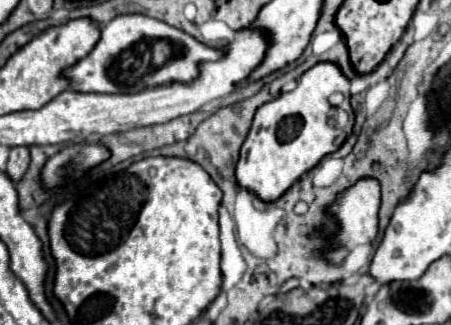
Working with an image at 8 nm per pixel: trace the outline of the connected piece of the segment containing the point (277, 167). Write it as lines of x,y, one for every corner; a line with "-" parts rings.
324,61
308,69
294,91
282,93
278,99
264,103
256,111
250,133
240,149
240,161
236,167
238,185
254,191
262,201
276,201
302,173
318,165
326,153
338,149
334,143
338,133
328,127
328,111
334,106
346,109
348,125
352,129
355,114
350,99
350,81
338,65

